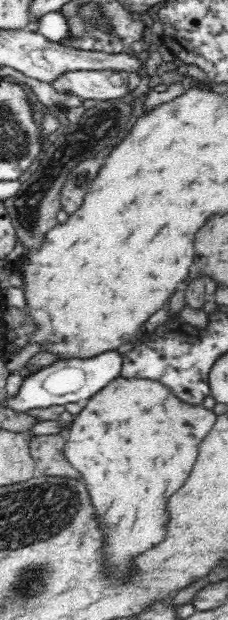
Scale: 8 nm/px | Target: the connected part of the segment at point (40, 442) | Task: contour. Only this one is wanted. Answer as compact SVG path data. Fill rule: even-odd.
M61 434L36 435L29 439L30 454L35 460L40 475L81 479L82 475L73 468L64 454L67 437Z

